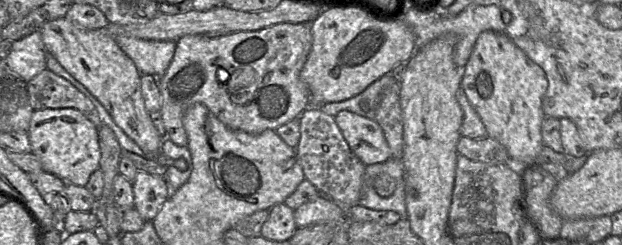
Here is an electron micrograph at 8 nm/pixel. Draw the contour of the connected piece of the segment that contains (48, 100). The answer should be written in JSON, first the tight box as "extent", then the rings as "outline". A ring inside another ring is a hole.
{"extent":[26,68,103,127],"outline":[[[48,68],[26,83],[34,110],[46,108],[75,108],[96,127],[103,124],[93,103],[68,80]]]}

